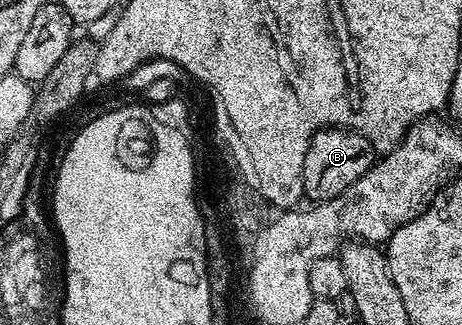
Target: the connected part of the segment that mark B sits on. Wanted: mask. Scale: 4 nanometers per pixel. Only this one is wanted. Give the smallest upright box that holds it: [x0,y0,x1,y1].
[303,126,377,202]

